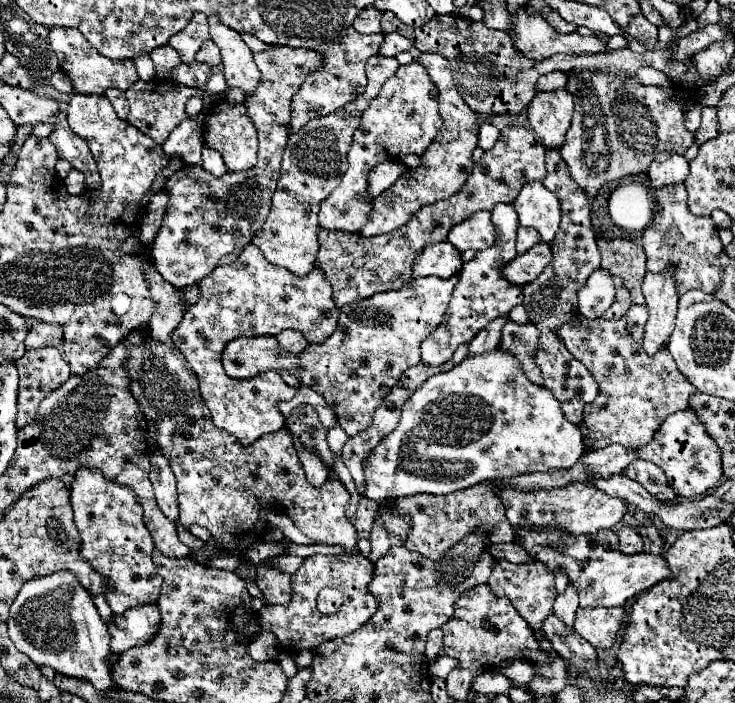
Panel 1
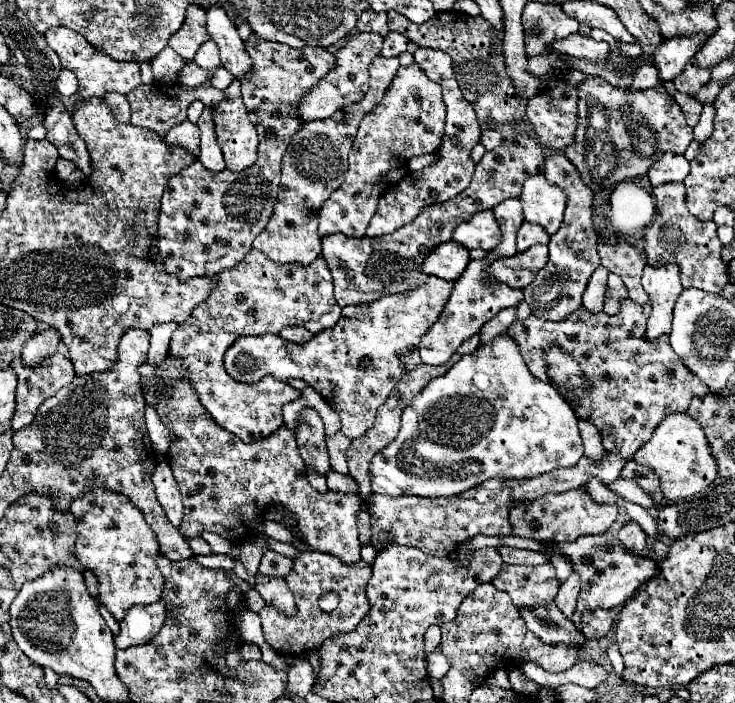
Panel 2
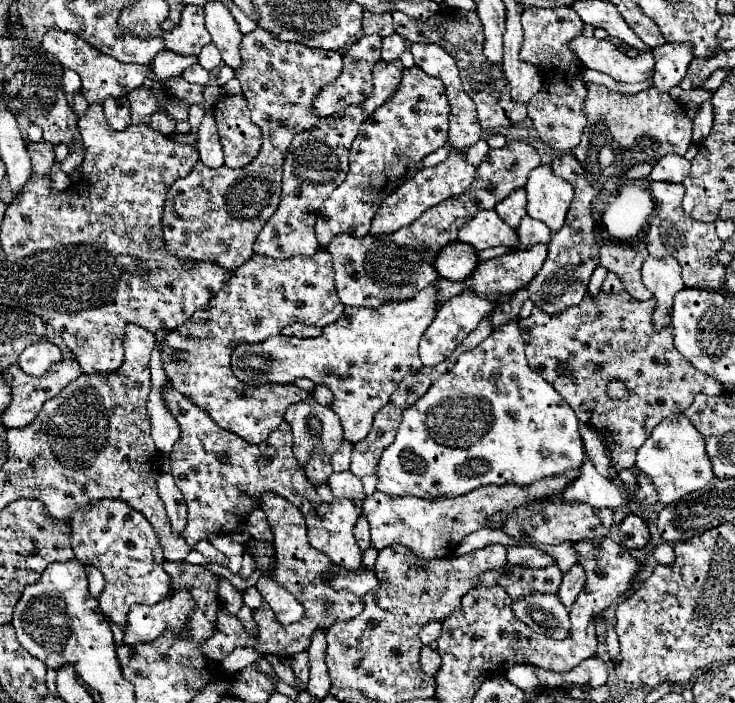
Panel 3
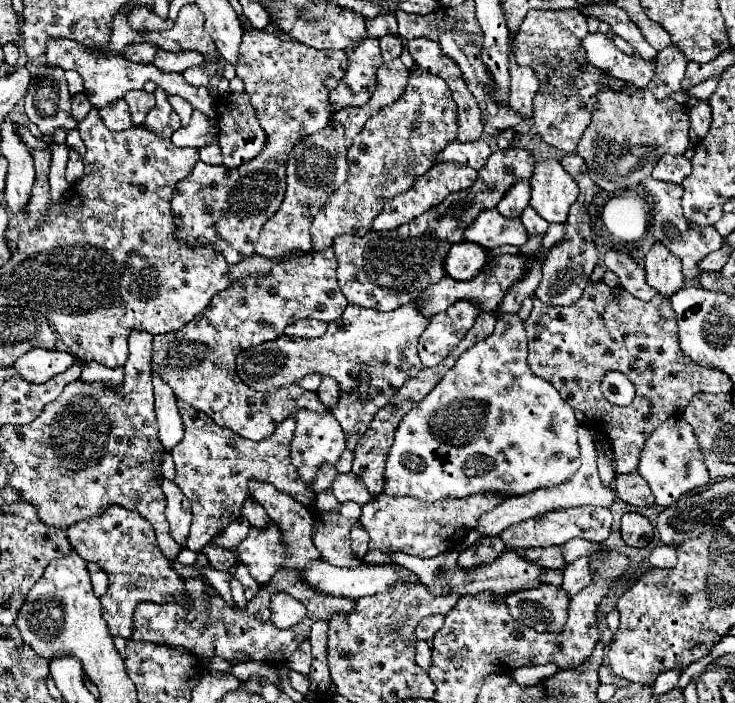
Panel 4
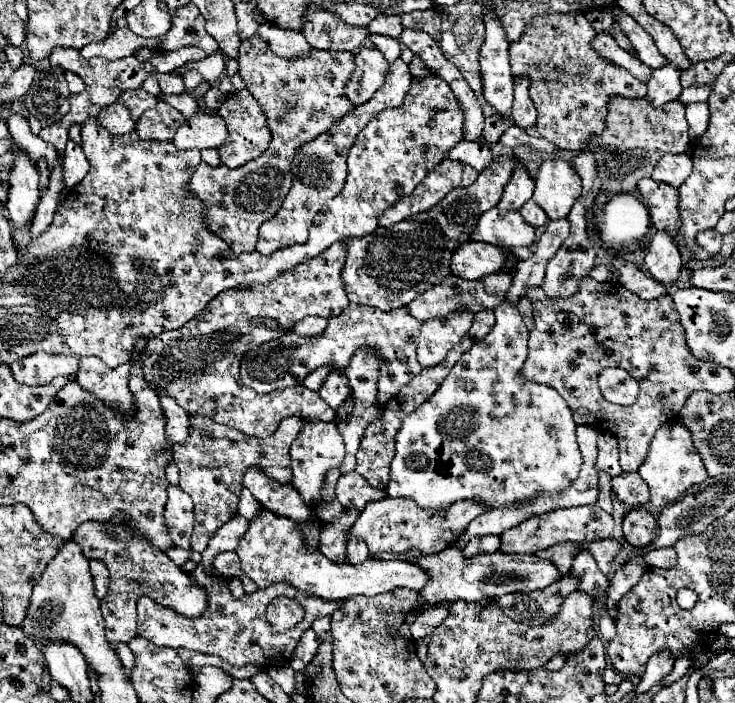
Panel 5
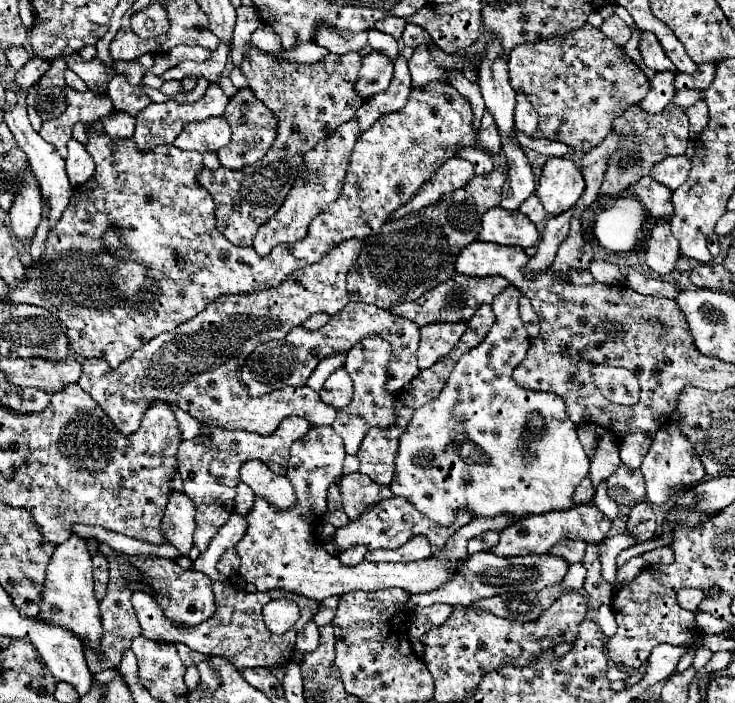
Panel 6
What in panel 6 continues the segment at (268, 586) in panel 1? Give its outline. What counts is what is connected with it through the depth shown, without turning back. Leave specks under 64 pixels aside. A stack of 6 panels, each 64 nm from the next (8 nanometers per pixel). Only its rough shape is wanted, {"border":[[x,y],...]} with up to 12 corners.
{"border":[[288,598],[264,606],[266,628],[288,632],[300,618],[300,608]]}

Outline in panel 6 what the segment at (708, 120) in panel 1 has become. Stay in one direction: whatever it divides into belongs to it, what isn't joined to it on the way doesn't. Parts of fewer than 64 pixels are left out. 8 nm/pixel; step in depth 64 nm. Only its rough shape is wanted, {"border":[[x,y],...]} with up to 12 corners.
{"border":[[700,100],[686,110],[696,138],[708,124],[708,106]]}

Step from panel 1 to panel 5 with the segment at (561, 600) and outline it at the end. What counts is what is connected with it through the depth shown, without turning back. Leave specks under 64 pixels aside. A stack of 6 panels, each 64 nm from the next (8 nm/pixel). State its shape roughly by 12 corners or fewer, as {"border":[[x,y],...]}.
{"border":[[582,550],[572,562],[578,590],[594,598],[606,594],[608,580],[592,554]]}

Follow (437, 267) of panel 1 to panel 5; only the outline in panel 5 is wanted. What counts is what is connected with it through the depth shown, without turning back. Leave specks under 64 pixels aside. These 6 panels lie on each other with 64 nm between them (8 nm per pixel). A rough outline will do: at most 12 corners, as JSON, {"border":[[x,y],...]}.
{"border":[[464,242],[452,254],[450,270],[478,280],[518,262],[512,254],[484,244]]}

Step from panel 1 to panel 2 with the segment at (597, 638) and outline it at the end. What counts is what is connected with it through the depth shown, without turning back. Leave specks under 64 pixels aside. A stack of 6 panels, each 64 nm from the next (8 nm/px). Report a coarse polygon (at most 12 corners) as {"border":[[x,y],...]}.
{"border":[[614,610],[582,612],[580,632],[600,640],[616,626]]}

